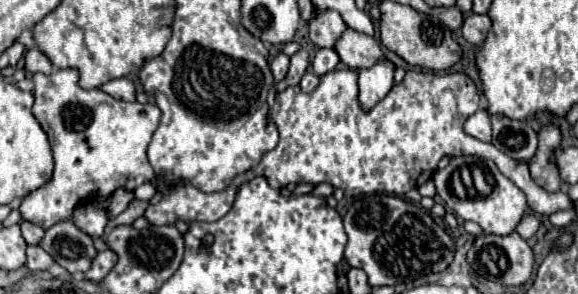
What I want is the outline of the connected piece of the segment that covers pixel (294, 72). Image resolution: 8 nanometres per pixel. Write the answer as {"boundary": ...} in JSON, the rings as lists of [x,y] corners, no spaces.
{"boundary":[[[300,49],[298,53],[294,53],[290,57],[290,69],[288,69],[288,75],[282,79],[282,81],[276,83],[275,88],[277,92],[282,92],[286,87],[290,85],[298,85],[302,75],[308,71],[308,65],[310,65],[310,55]]]}

